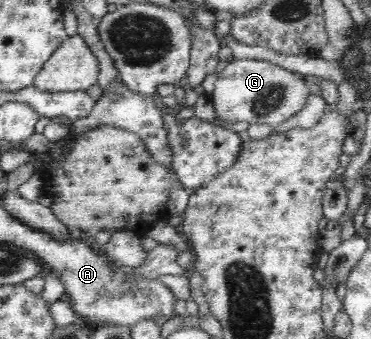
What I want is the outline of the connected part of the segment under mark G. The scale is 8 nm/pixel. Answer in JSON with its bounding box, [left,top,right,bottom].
[210,58,310,127]

